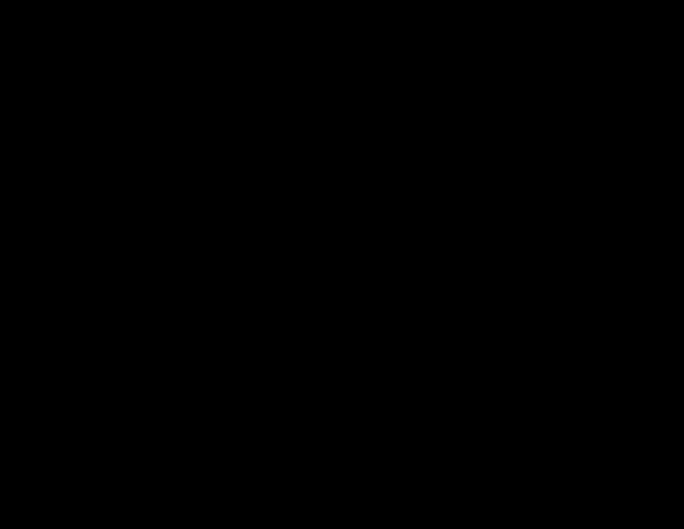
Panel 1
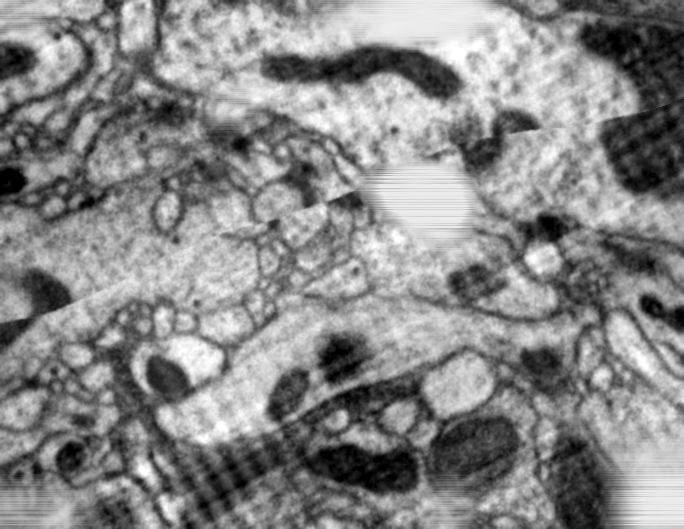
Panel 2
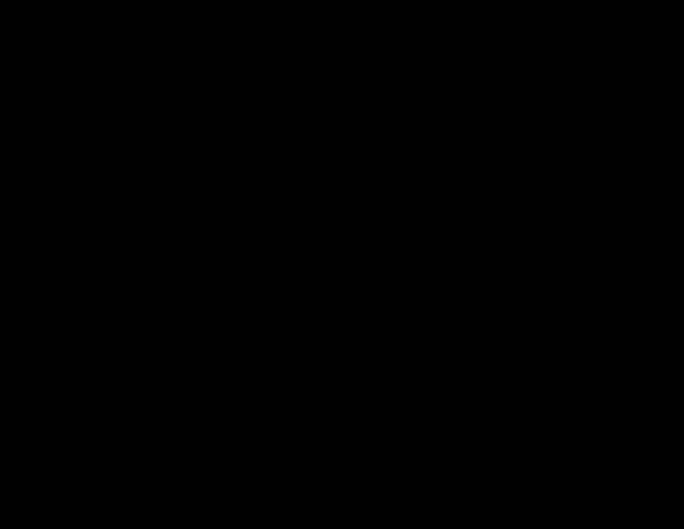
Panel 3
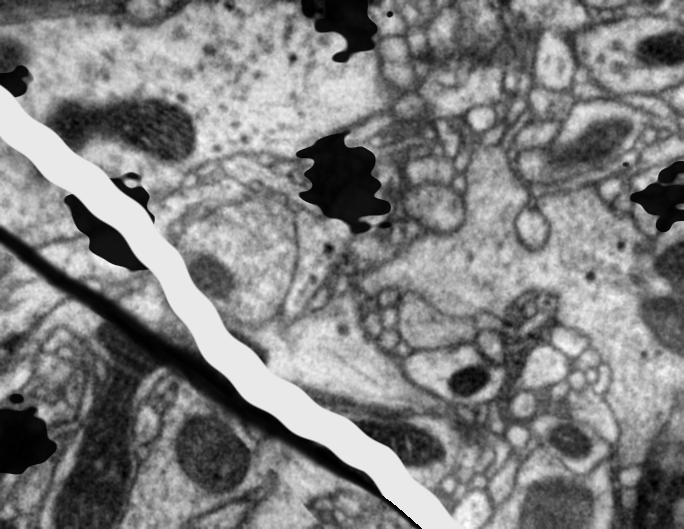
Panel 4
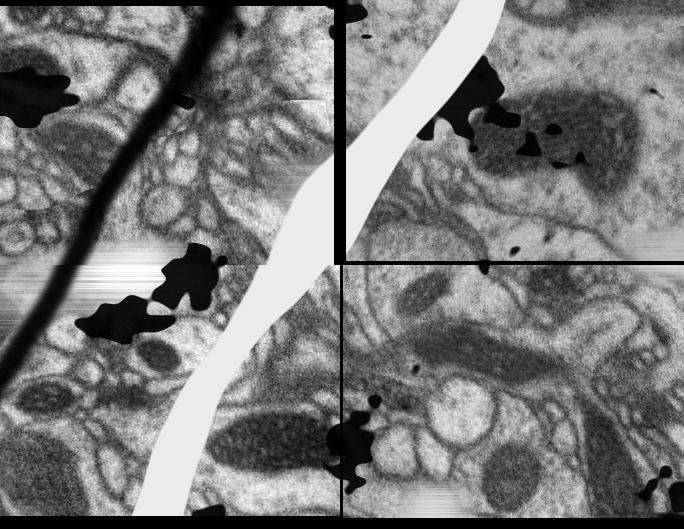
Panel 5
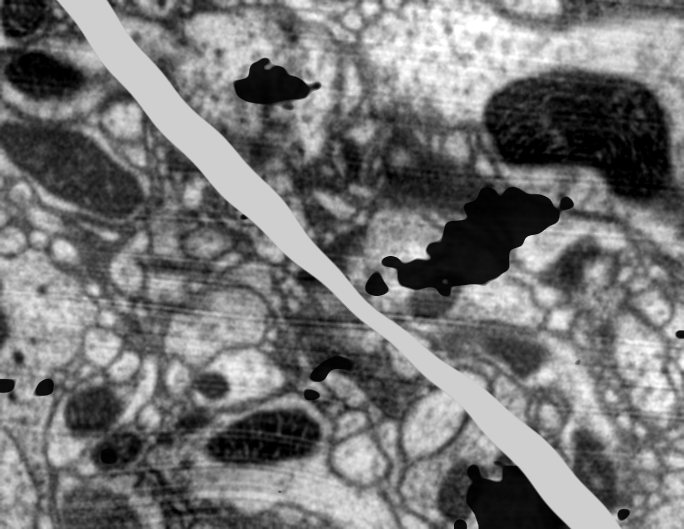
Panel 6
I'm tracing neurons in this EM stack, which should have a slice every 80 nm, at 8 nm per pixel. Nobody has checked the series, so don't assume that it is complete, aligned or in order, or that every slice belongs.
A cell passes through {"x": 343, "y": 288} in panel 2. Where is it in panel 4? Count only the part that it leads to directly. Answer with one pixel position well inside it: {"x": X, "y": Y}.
{"x": 657, "y": 308}

